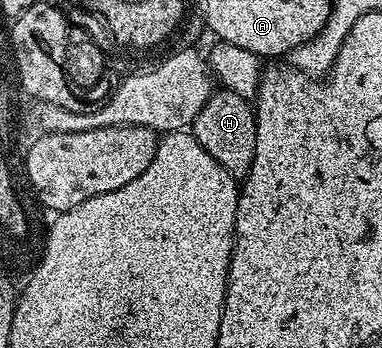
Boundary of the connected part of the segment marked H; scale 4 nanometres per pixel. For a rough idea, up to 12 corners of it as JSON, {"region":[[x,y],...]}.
{"region":[[215,89],[192,133],[238,180],[256,156],[255,107]]}

